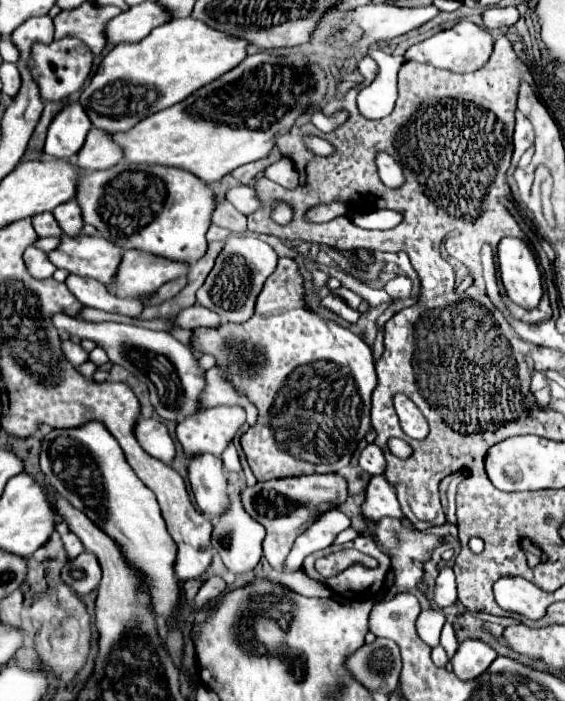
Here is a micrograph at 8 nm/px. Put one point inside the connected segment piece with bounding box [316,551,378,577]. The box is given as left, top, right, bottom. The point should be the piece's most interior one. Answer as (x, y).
(333, 564)

